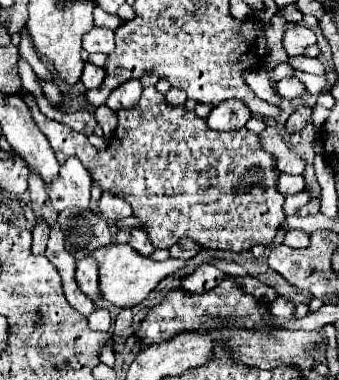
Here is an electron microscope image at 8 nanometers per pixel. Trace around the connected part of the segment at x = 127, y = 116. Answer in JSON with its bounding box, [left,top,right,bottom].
[22,88,286,252]

